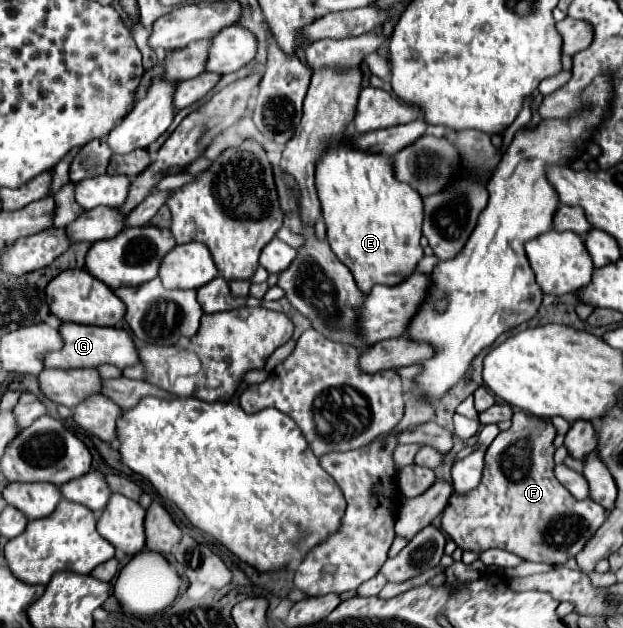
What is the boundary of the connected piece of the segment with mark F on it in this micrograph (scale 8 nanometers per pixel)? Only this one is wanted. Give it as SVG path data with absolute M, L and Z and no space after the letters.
M517 410L513 414L513 426L499 432L495 442L485 454L485 470L477 488L467 494L453 494L441 514L441 530L447 532L455 544L463 550L483 552L487 548L503 548L529 562L545 562L561 566L569 558L575 558L585 544L595 536L599 526L607 520L607 512L593 500L577 500L567 488L563 488L553 476L553 438L557 430L549 420Z

